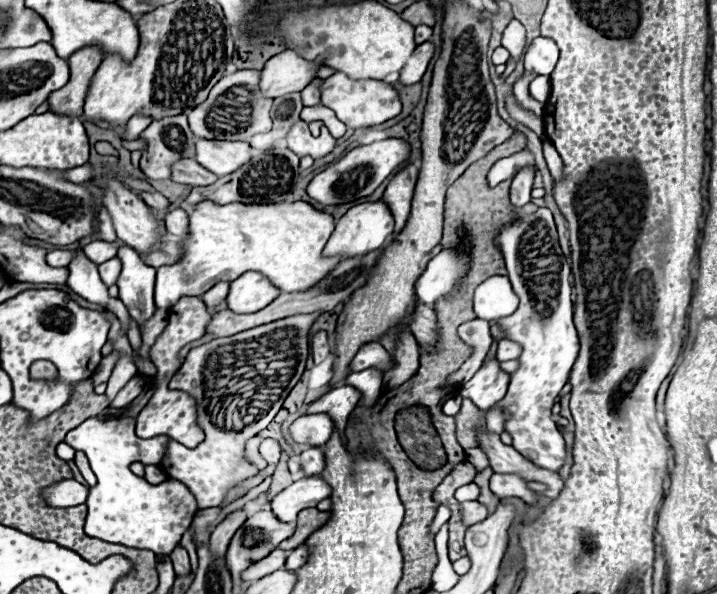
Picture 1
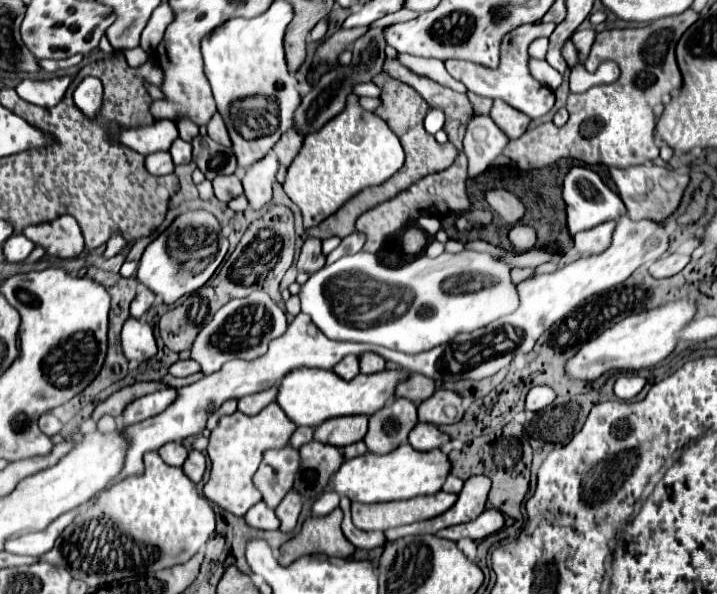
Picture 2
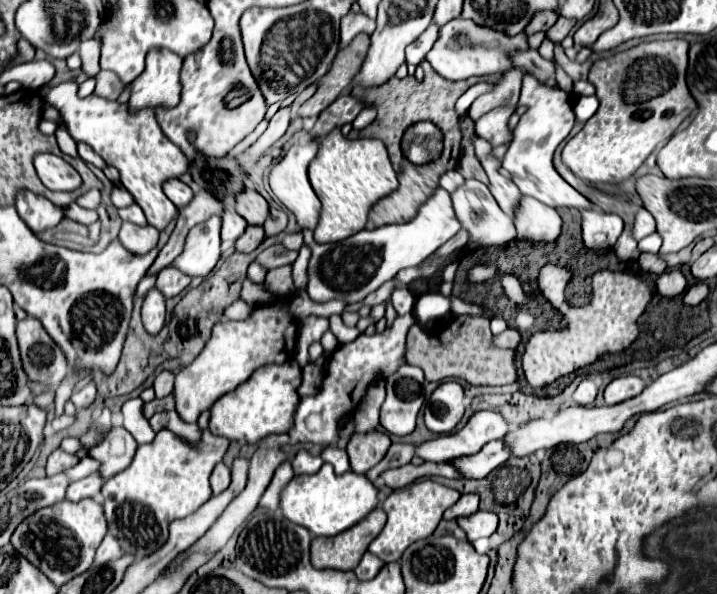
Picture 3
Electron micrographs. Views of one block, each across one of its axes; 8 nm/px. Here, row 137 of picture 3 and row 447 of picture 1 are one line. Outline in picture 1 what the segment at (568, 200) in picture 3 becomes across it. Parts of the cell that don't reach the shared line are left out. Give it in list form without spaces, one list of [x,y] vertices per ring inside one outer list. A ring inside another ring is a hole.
[[[538,208],[536,214],[522,218],[510,228],[504,228],[504,232],[500,232],[496,238],[496,244],[502,248],[512,288],[516,288],[516,294],[520,296],[518,310],[508,316],[508,320],[498,320],[496,324],[506,328],[510,340],[522,344],[522,354],[518,358],[520,368],[510,376],[508,392],[496,406],[510,414],[506,432],[510,432],[514,440],[512,446],[536,466],[550,472],[560,472],[568,454],[566,442],[552,420],[550,410],[558,392],[566,384],[580,348],[572,320],[574,304],[572,286],[568,282],[570,268],[560,250],[554,218],[548,208]]]

